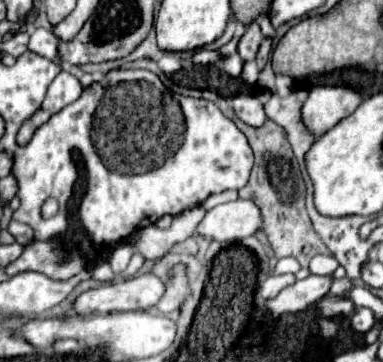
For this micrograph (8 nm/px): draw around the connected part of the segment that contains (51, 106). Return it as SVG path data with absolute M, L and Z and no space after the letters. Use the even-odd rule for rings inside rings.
M60 70L60 74L52 80L42 106L34 112L34 116L30 116L22 124L20 132L16 134L16 142L20 146L28 144L32 140L36 128L40 128L44 122L48 122L48 118L52 114L56 114L58 110L62 110L64 106L74 102L80 94L82 94L82 86L80 86L78 78L74 74L70 74L70 72L66 72L66 70Z

